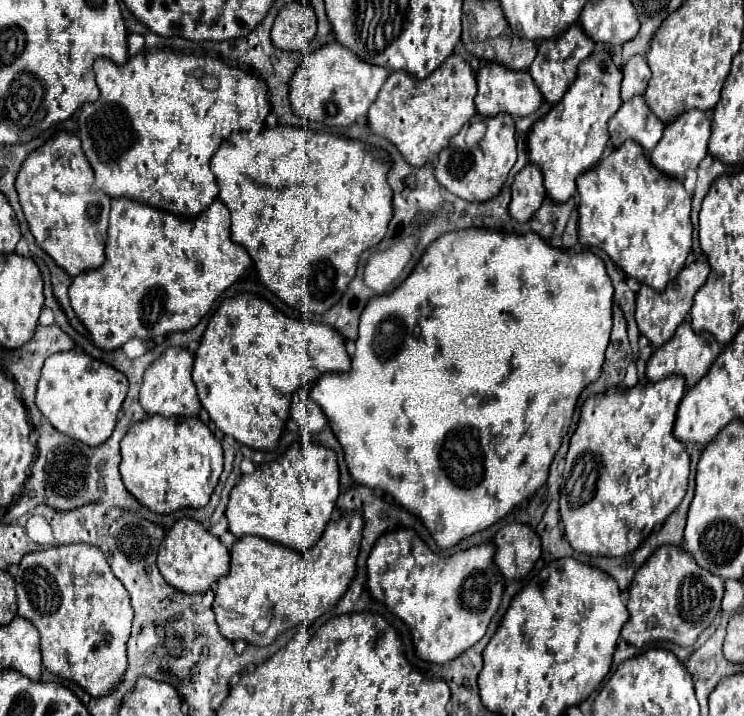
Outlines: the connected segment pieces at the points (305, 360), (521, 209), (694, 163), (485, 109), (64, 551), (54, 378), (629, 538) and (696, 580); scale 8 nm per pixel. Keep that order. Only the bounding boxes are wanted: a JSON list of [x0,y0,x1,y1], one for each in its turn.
[[192,294,350,450],[508,164,546,224],[650,110,710,180],[474,62,542,118],[16,544,132,698],[36,350,128,446],[560,376,690,558],[622,546,724,648]]

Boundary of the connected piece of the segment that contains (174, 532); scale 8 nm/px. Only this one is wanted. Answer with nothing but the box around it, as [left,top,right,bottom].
[158,518,230,594]

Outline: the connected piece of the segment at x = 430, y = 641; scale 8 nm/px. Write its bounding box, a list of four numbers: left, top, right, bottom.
[368,528,504,664]

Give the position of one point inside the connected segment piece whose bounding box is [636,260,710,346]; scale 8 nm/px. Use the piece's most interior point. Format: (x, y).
(658, 314)

